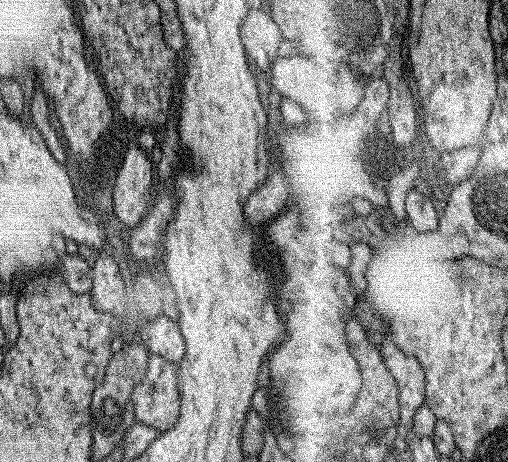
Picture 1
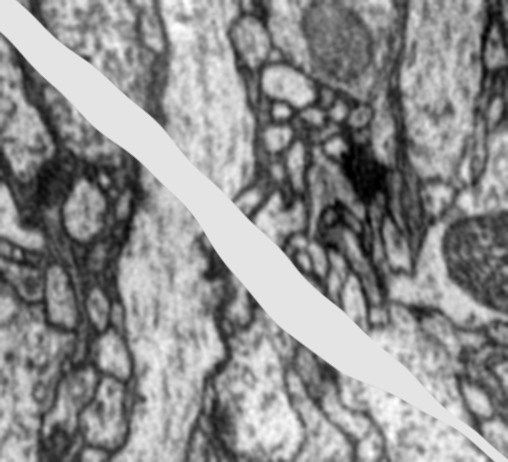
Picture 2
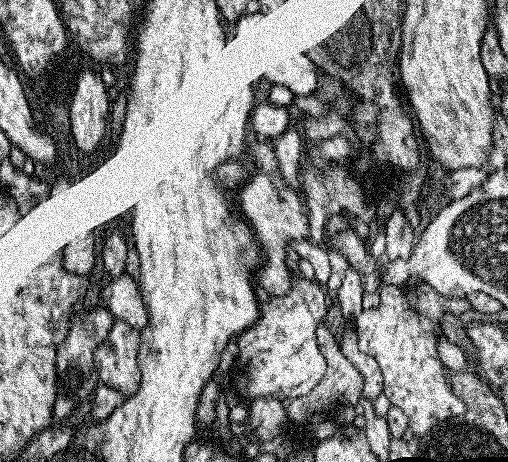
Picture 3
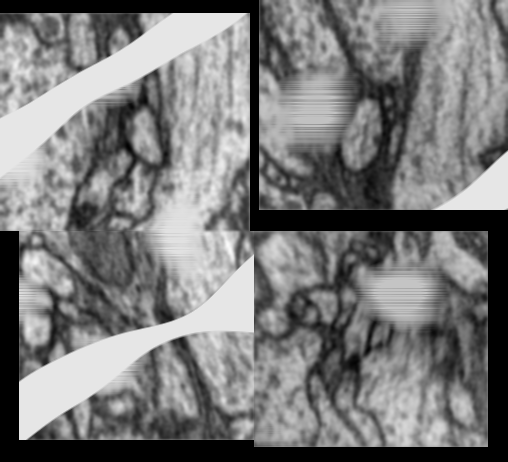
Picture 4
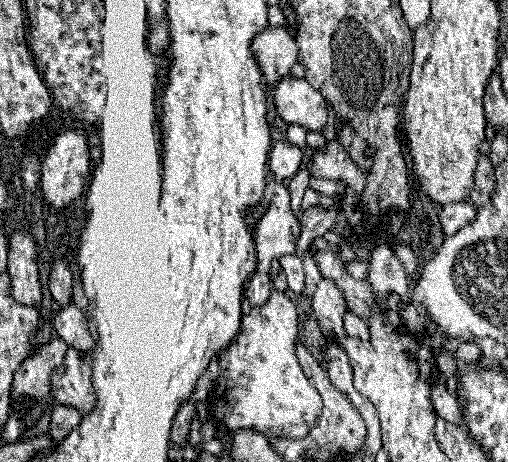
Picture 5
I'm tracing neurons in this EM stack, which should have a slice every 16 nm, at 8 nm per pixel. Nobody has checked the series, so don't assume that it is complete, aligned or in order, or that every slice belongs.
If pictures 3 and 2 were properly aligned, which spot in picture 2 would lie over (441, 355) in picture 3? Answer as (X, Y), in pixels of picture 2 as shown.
(463, 398)

